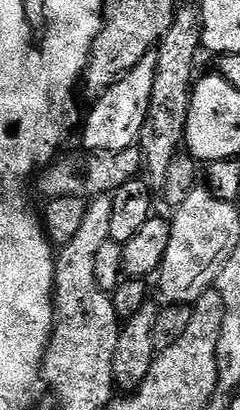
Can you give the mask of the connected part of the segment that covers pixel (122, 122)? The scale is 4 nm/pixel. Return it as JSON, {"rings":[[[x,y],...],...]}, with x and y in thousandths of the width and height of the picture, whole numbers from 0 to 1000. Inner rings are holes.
{"rings":[[[583,149],[542,173],[517,178],[458,212],[400,239],[400,254],[379,263],[350,307],[342,327],[346,361],[367,371],[442,371],[467,378],[483,371],[504,371],[517,363],[554,359],[575,344],[588,322],[592,298],[604,295],[608,268],[621,263],[625,229],[638,224],[638,195],[650,188],[650,168],[638,154]]]}

